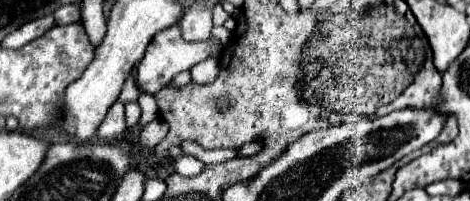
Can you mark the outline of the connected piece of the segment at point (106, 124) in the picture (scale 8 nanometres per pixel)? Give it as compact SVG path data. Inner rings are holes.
M115 101L109 107L109 111L107 111L107 115L105 115L105 119L99 127L99 141L117 139L125 129L127 129L127 125L125 125L125 105Z

